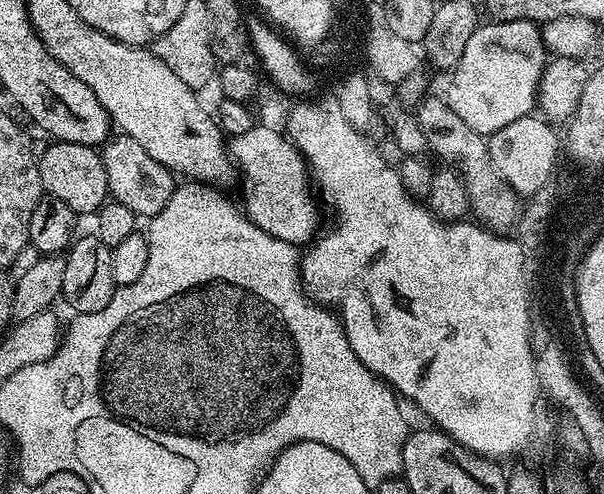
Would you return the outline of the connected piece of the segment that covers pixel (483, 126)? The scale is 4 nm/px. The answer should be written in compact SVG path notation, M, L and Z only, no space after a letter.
M517 18L507 22L487 21L472 32L464 47L464 56L449 75L450 87L444 92L444 99L460 119L470 123L478 134L489 136L506 124L529 115L538 101L538 82L548 63L548 51L542 42L542 31L537 21Z

